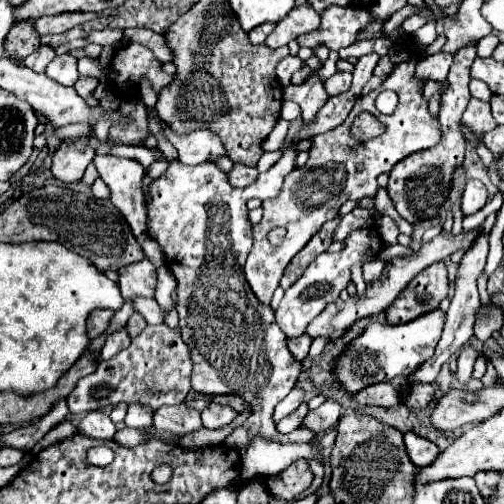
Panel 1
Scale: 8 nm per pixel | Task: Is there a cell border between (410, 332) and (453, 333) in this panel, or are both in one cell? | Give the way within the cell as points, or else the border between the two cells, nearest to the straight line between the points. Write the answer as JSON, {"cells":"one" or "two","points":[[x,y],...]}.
{"cells":"two","points":[[410,372],[416,371],[418,364],[424,363],[424,360],[430,359],[430,356],[433,356],[434,348],[437,346],[445,326],[446,314]]}

